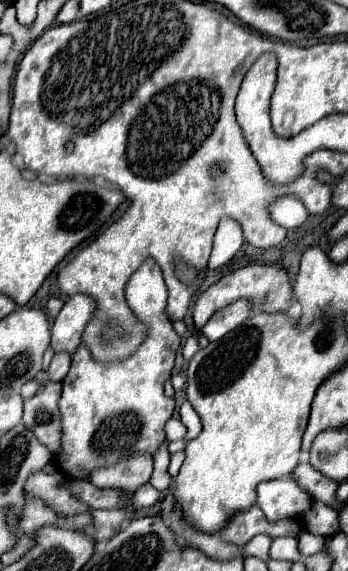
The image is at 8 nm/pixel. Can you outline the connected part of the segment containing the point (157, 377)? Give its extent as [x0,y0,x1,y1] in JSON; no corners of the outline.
[57,259,181,479]

